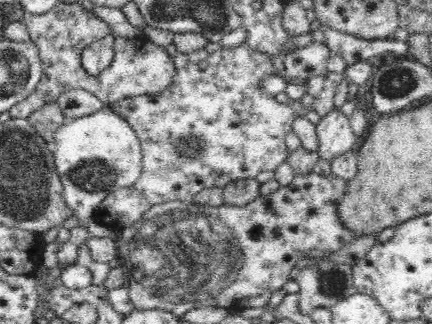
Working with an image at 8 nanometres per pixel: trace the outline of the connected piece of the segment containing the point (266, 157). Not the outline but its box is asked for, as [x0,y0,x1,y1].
[97,44,298,231]

